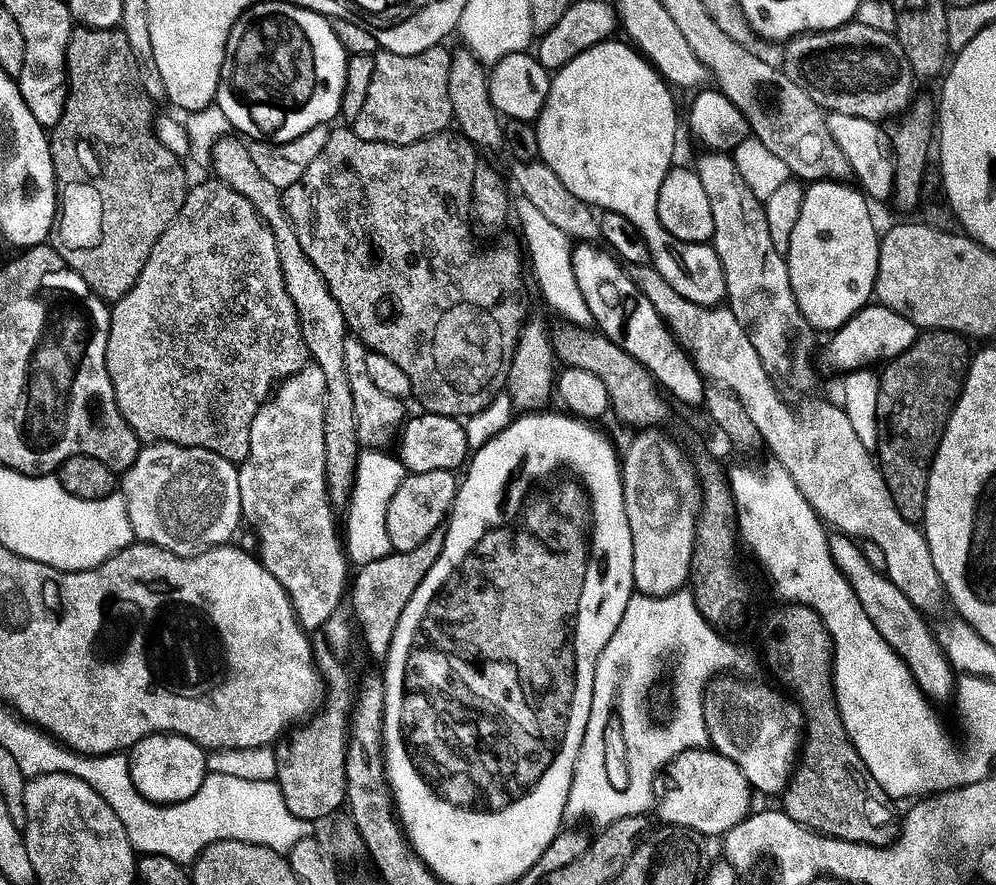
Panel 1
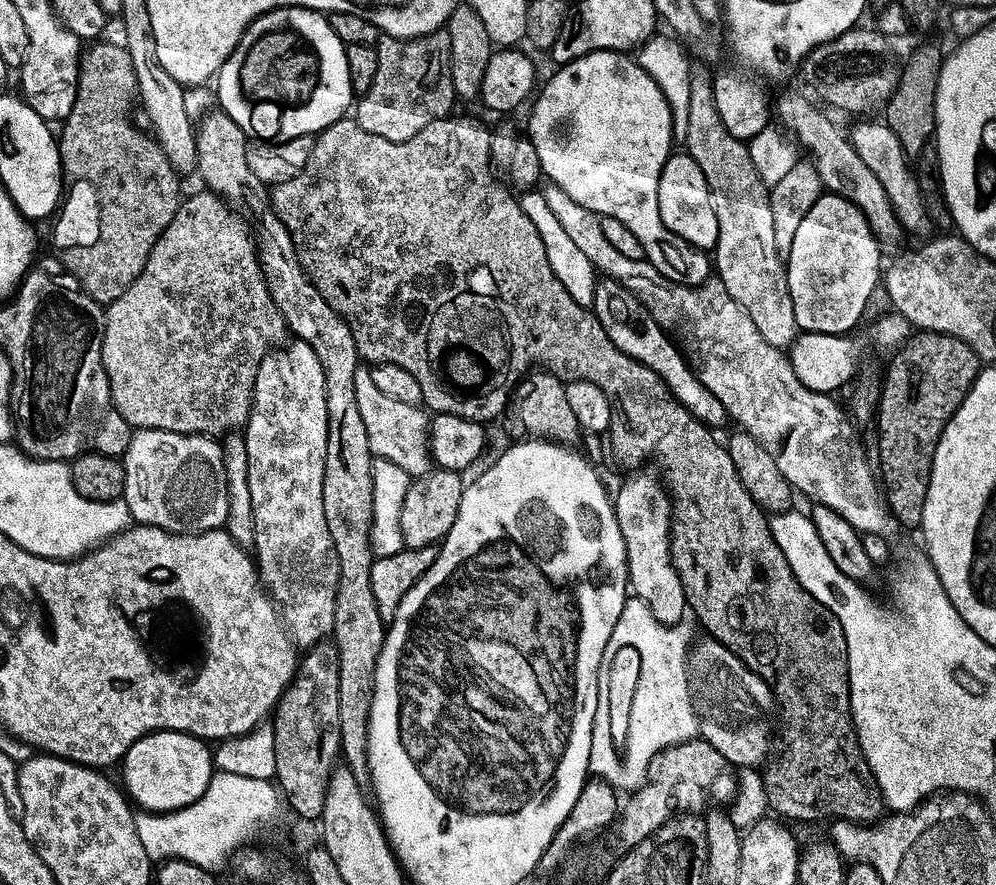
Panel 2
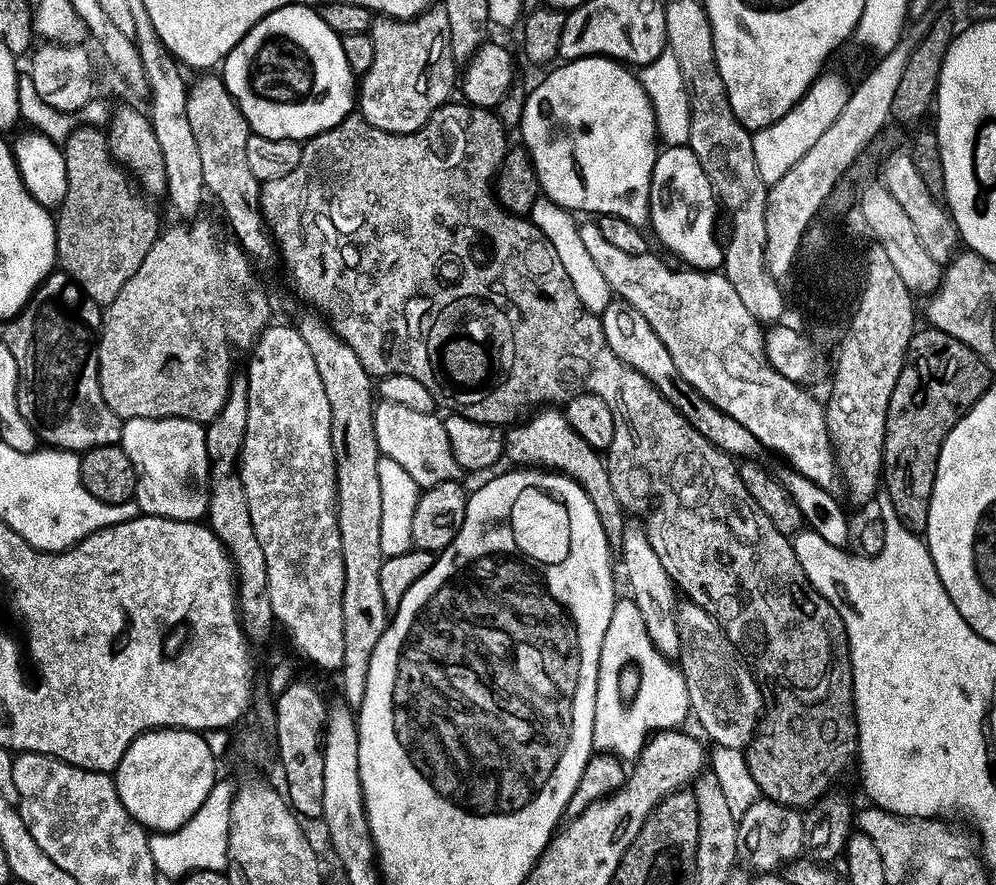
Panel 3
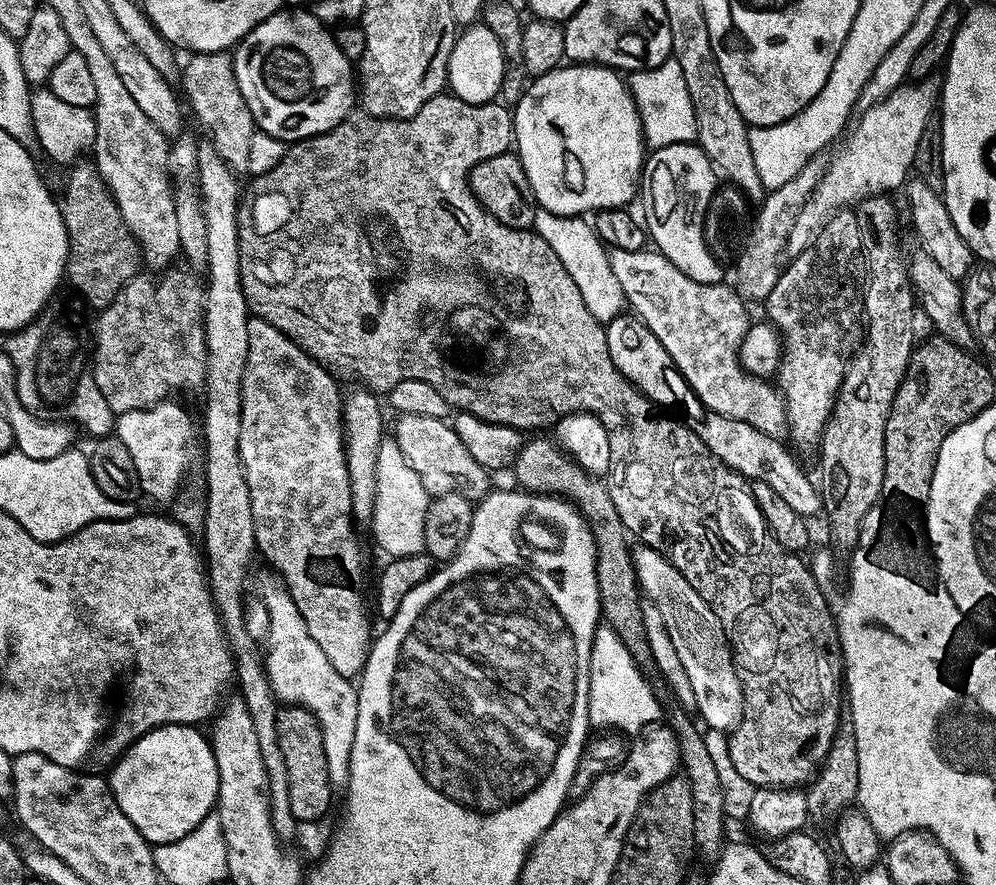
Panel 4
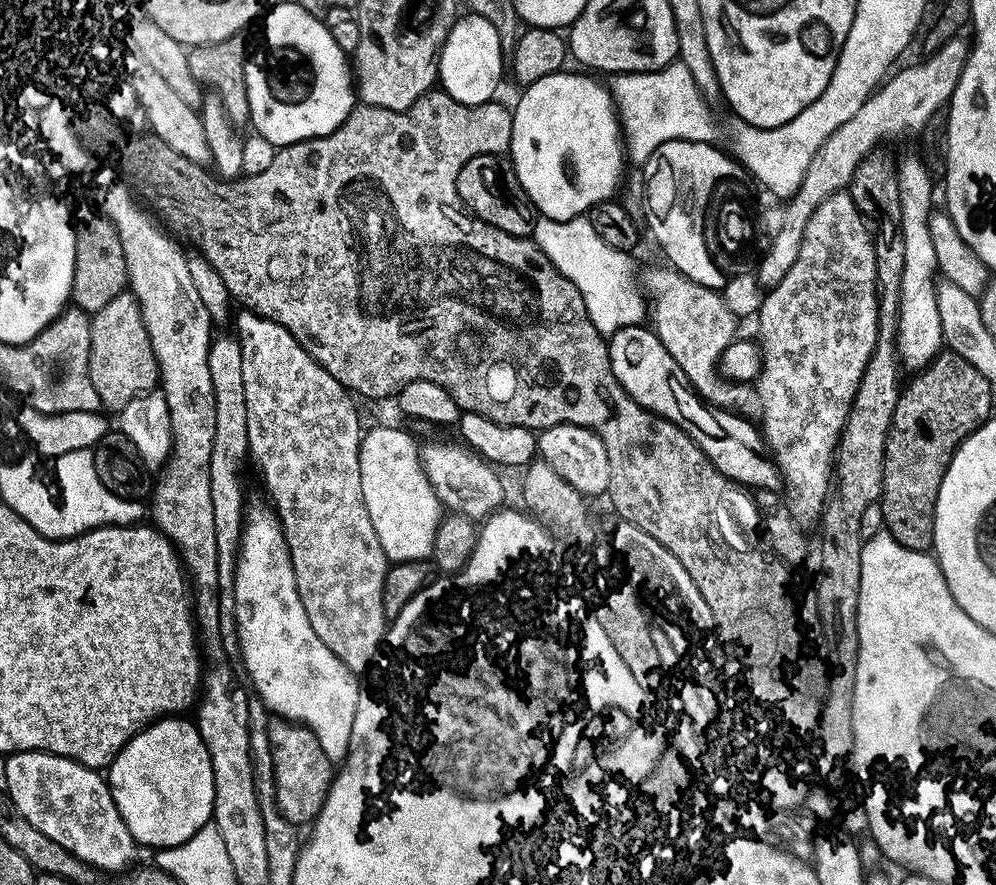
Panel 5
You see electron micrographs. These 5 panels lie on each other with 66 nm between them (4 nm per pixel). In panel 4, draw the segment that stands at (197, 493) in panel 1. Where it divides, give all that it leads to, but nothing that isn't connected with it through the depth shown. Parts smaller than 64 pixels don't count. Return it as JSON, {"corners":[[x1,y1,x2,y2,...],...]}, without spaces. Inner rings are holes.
{"corners":[[165,402,153,408,126,414,117,419,114,429,126,450,130,450,130,458,134,458,134,470,138,470,144,496,157,500,160,504,167,500,175,501,181,495,180,487,183,486,184,479,192,468,192,459,196,456,196,442,198,446,197,425,196,428,192,425,183,406,176,403]]}

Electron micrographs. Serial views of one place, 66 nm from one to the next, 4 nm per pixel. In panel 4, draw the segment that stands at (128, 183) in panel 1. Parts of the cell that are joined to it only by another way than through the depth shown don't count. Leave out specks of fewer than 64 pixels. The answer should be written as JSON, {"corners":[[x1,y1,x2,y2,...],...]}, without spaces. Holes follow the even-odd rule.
{"corners":[[80,162,71,169,68,189,62,196,62,211,68,231,67,283,72,283,79,298,93,310,109,308,142,268,140,244,122,218,116,199,100,176,95,163]]}

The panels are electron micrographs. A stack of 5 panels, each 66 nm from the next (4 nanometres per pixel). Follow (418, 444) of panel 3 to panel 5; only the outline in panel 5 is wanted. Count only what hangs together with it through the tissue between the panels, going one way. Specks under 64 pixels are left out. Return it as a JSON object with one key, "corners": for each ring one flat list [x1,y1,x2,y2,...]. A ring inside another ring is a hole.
{"corners":[[452,444,426,445,422,453,424,473,445,509,474,522,487,522,505,507,504,484,499,476,501,473,487,461,474,455,467,447,461,447,455,448]]}

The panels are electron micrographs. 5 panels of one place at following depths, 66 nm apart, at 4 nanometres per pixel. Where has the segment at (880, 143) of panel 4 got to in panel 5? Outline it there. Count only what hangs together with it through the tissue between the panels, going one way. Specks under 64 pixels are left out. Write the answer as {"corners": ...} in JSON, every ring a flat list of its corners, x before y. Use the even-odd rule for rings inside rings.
{"corners":[[957,38,942,46,937,52,931,53,925,64,916,64,905,72,897,71,876,95,862,106,857,117,846,122,837,134,831,136,830,142,822,146,822,150,815,155,814,161,810,164,798,194,787,203,785,207,787,210,782,214,780,229,773,237,774,242,759,270,756,270,757,280,762,288,774,289,786,278,786,274,794,268,798,260,806,228,818,208,834,193,851,187,861,162,879,149,877,146,884,138,908,136,911,132,923,133,934,118,934,114,951,105,952,95,956,93,956,87,964,73,969,51,969,41]]}

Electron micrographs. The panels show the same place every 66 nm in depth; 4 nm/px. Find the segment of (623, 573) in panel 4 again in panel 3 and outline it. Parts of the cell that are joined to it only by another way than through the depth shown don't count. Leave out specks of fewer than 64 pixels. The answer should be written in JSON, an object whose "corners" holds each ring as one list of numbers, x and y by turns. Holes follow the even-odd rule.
{"corners":[[540,410,540,411,537,411,535,413,535,415,533,415,533,416,536,416,536,417,534,417,533,420,529,422,529,424,521,423,519,426,516,426,516,427,521,426,521,428,513,427,511,429,511,431,513,430,513,432,511,433,509,431,507,433,507,436,506,436,506,456,507,456,507,459,509,461,512,459,513,462,516,463,513,465,516,465,516,466,531,466,533,469,536,469,536,470,547,470,553,474,568,476,574,482,578,482,578,486,582,486,582,490,586,490,586,494,590,494,590,502,594,502,594,508,596,510,598,510,598,518,602,518,602,526,606,530,606,538,610,542,610,546,613,548,613,550,623,549,623,547,624,547,624,525,626,523,626,513,625,513,622,505,620,505,620,503,618,502,618,498,614,494,614,486,612,485,612,475,610,475,608,472,608,465,606,463,605,457,603,455,601,455,601,453,597,452,596,449,591,448,590,445,585,440,583,440,581,438,581,436,579,436,579,434,576,433,576,431,574,431,574,429,572,429,572,427,570,426,570,422,568,421,567,415,565,415,565,413,563,411,560,411,560,410]]}

